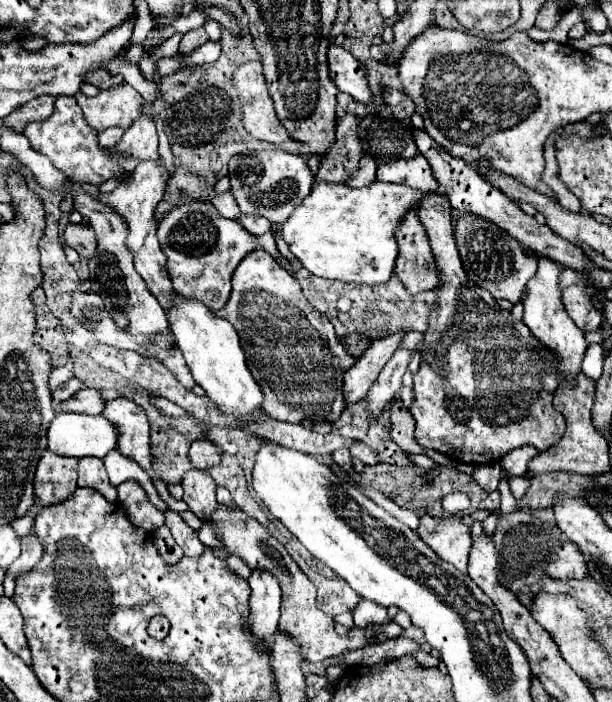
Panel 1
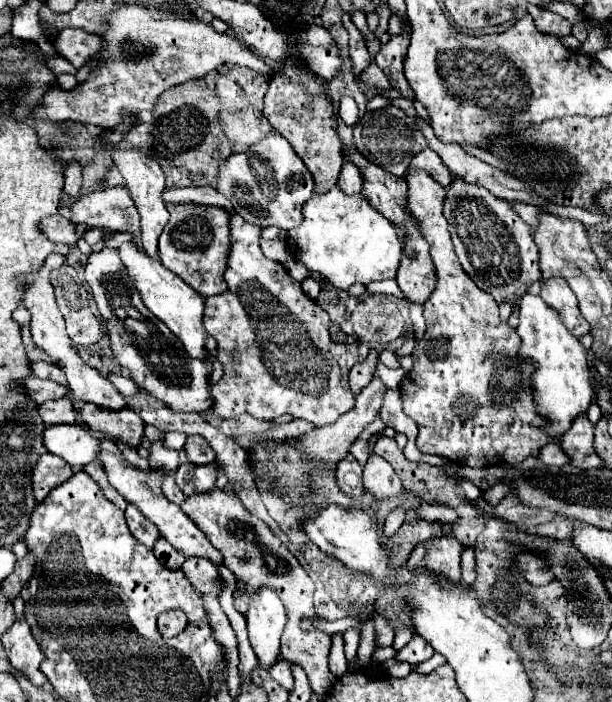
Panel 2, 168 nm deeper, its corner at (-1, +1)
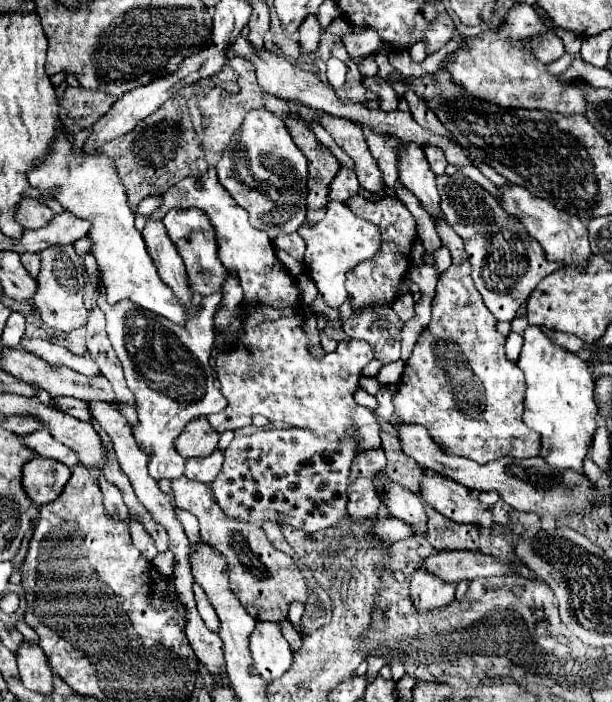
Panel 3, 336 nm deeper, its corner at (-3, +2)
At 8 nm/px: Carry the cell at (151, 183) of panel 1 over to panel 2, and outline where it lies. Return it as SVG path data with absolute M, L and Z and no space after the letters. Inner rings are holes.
M113 187L79 197L71 205L71 223L85 223L87 227L109 227L121 233L133 233L139 243L141 223L127 187Z

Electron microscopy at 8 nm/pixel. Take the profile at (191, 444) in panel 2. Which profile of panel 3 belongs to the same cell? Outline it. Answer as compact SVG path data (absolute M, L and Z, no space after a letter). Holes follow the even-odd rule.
M195 418L195 422L189 422L183 434L179 434L175 446L183 458L203 458L215 452L217 442L219 434L209 426L207 418Z

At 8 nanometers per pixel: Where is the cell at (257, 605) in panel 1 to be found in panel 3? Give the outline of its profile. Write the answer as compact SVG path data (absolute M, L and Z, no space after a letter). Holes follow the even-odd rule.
M257 622L249 642L255 660L255 670L263 680L273 682L287 672L293 662L293 652L287 640L283 638L279 624Z

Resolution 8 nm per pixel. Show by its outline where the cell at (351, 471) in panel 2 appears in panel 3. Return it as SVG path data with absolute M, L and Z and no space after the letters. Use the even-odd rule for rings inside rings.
M357 478L355 482L349 484L347 488L349 502L347 502L347 512L359 520L359 518L375 518L379 510L379 496L373 486L371 478Z

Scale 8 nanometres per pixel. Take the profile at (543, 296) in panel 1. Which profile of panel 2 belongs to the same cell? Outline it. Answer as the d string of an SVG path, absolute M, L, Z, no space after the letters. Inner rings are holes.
M523 295L519 307L519 355L521 359L531 359L535 363L535 371L531 373L533 401L539 415L547 419L547 435L559 439L565 431L569 431L573 419L577 419L577 415L585 415L589 405L593 403L587 349L579 343L579 339L575 339L567 331L567 327L563 327L557 313L551 307L547 307L539 295Z

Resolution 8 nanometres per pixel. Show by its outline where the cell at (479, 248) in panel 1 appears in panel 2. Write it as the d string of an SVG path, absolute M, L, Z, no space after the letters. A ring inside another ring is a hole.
M453 179L445 193L445 203L443 203L443 215L449 223L449 233L455 245L455 253L459 257L461 267L465 273L475 281L479 289L485 293L493 295L497 303L517 303L521 295L527 291L529 285L537 283L541 279L541 269L539 269L539 249L533 241L533 231L531 227L513 211L511 203L497 199L489 191L485 191L479 185L471 185L463 179Z

